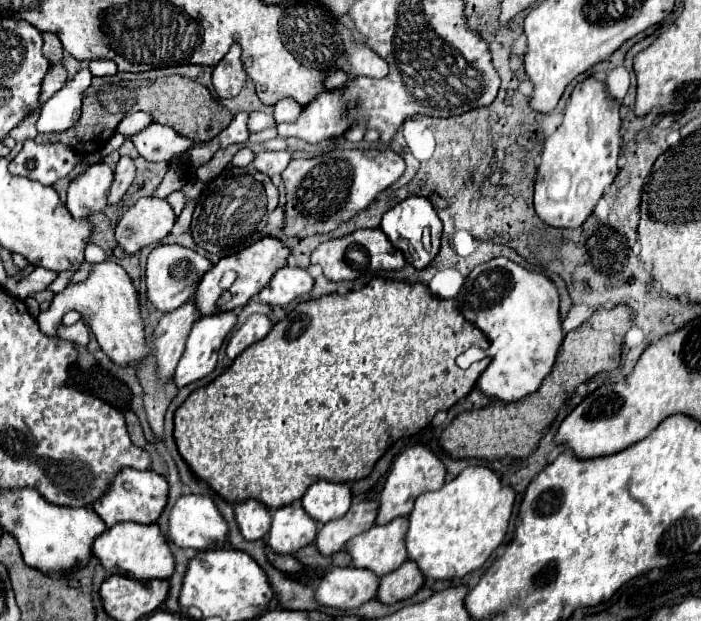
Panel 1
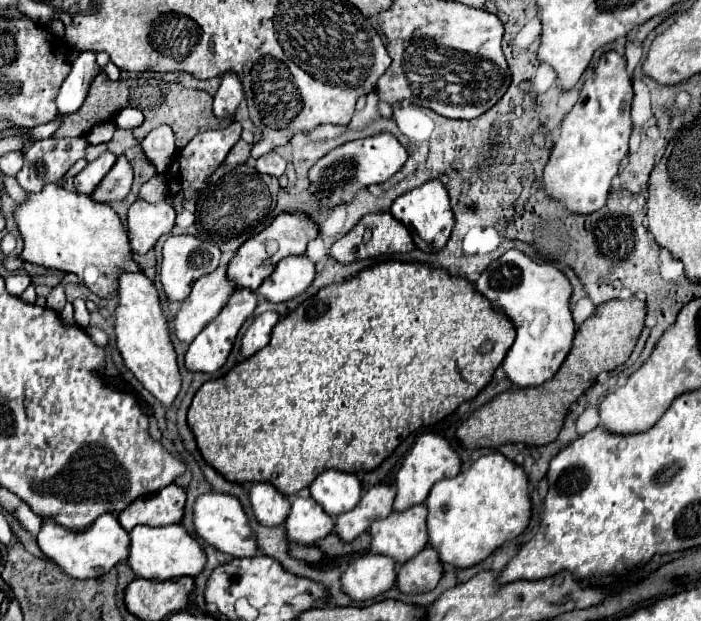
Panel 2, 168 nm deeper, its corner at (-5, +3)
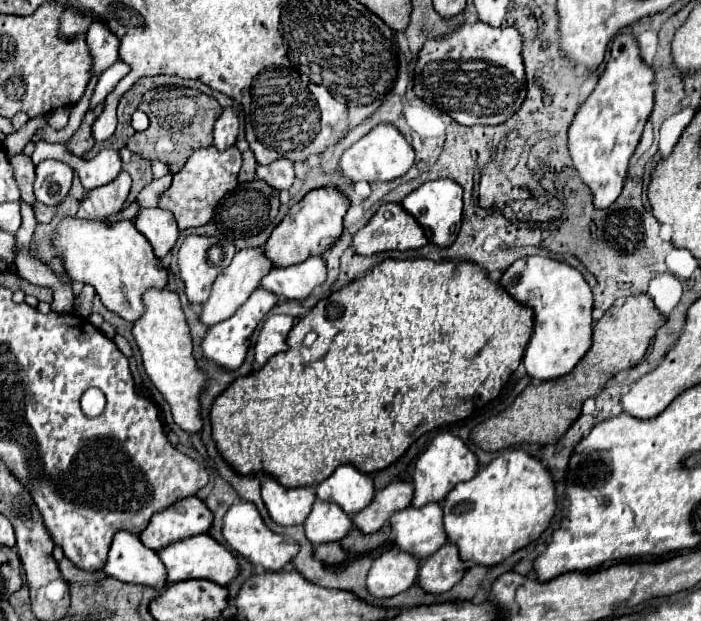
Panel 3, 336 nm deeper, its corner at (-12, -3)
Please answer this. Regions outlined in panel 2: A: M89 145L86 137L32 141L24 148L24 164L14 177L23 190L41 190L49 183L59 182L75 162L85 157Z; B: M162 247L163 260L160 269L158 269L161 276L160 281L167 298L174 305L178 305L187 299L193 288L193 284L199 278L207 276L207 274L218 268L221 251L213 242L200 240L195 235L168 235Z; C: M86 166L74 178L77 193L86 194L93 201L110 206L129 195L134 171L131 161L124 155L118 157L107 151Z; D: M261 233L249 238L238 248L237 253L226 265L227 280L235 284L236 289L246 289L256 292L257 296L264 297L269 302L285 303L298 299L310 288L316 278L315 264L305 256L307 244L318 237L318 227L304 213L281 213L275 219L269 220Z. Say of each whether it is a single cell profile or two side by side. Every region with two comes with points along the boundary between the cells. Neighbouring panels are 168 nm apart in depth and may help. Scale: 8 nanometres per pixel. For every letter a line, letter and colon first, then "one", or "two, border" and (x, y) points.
A: one
B: one
C: two, border (118, 157), (92, 191), (91, 195)
D: two, border (304, 255), (291, 254), (285, 256), (275, 266), (272, 273), (256, 288), (256, 291)

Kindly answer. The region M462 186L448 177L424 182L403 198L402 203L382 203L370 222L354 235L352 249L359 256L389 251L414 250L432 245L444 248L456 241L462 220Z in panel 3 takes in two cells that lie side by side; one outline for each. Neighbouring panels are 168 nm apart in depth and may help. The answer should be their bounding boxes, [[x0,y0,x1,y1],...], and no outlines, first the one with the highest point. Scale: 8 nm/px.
[[402,177,462,248],[351,203,430,256]]

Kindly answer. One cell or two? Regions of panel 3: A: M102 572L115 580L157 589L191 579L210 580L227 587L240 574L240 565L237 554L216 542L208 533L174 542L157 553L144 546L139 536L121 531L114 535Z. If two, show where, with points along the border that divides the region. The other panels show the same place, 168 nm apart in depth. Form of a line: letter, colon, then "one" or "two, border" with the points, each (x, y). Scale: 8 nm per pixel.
A: two, border (158, 553), (157, 556), (164, 567), (165, 576), (169, 583)

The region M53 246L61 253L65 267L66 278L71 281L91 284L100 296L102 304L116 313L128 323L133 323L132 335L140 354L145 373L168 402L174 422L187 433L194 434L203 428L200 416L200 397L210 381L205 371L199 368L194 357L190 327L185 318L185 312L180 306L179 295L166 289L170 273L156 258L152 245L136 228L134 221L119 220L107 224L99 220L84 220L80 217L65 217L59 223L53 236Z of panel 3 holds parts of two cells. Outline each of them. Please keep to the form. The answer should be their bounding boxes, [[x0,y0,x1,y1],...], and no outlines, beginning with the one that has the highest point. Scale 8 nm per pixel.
[[53,217,170,323],[131,290,210,435]]

